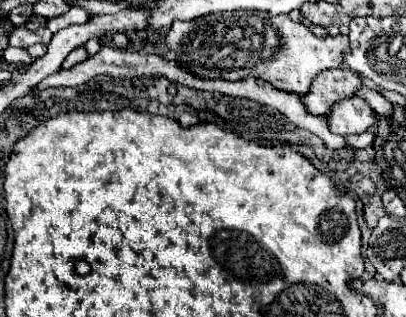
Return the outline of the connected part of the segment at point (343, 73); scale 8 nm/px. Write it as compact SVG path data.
M334 68L320 72L312 82L310 92L302 94L300 98L310 114L324 116L334 102L354 96L360 86L362 82L358 72L352 72L350 68Z

